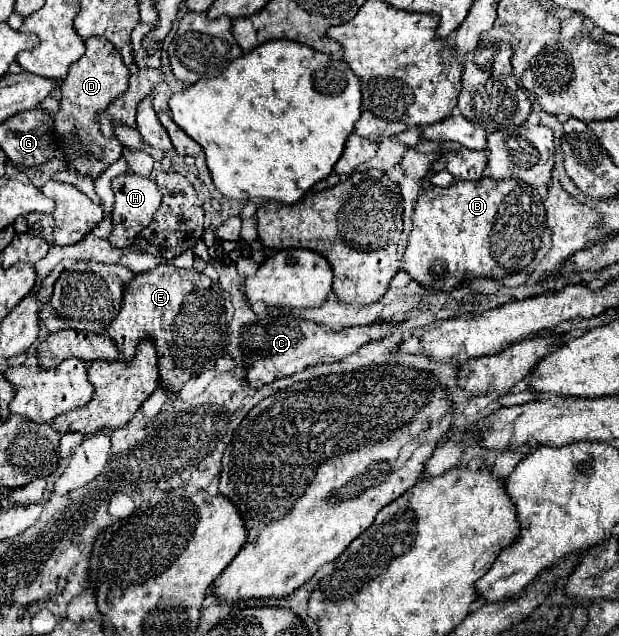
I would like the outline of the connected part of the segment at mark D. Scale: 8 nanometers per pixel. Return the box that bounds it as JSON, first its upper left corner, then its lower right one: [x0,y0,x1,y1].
[53,37,129,181]

